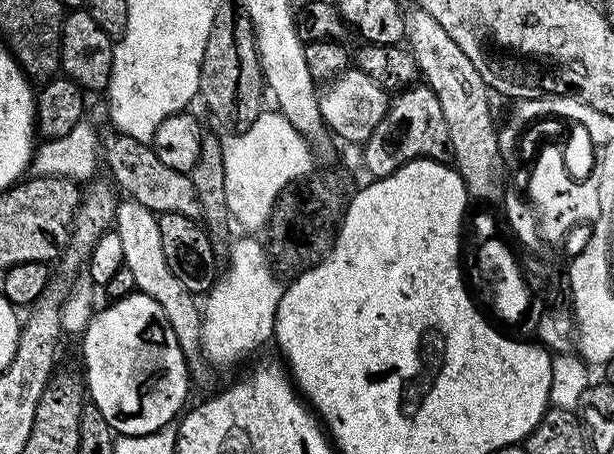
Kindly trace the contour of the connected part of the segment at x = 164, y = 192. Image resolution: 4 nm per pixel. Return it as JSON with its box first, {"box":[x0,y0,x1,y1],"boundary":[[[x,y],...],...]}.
{"box":[100,133,202,219],"boundary":[[[109,133],[101,135],[100,158],[104,164],[106,161],[106,166],[114,177],[113,185],[123,195],[144,204],[144,208],[154,211],[157,215],[179,214],[192,219],[197,219],[201,215],[202,206],[198,202],[196,188],[192,188],[189,174],[176,172],[176,168],[168,168],[168,164],[162,163],[160,156],[156,156],[153,145],[132,140],[132,136],[127,134]]]}

